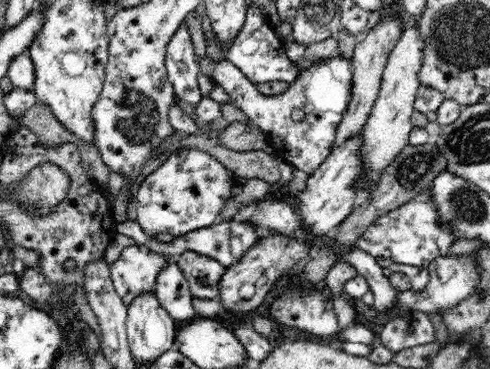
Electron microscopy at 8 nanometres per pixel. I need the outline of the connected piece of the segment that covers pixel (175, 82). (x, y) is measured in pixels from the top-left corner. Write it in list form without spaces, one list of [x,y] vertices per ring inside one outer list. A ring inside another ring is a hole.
[[[185,22],[181,23],[167,44],[165,67],[176,97],[197,107],[203,99],[197,81],[200,67],[196,63],[194,46]]]

